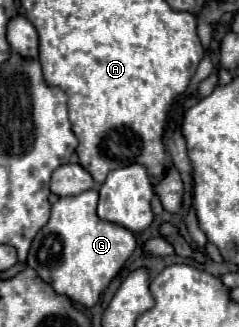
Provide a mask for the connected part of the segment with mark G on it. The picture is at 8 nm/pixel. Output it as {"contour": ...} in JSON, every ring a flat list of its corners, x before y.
{"contour":[[91,189,73,197,61,197,51,205,51,219,35,235,27,257,27,265,49,283,55,293,83,307,93,307,99,301,101,293,137,247,135,235,129,229,97,217,97,197,97,189]]}

